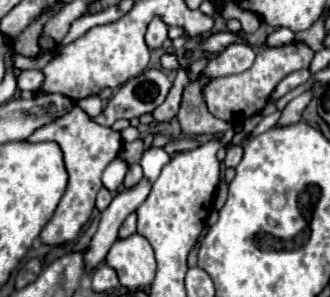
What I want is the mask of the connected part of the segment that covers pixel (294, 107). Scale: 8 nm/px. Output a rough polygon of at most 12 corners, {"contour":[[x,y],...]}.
{"contour":[[312,93],[292,99],[278,119],[278,127],[302,121],[302,111]]}

